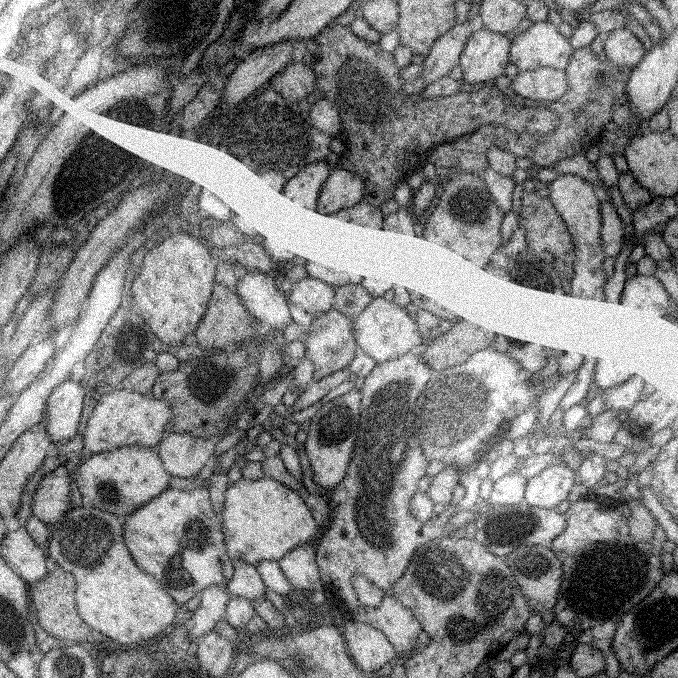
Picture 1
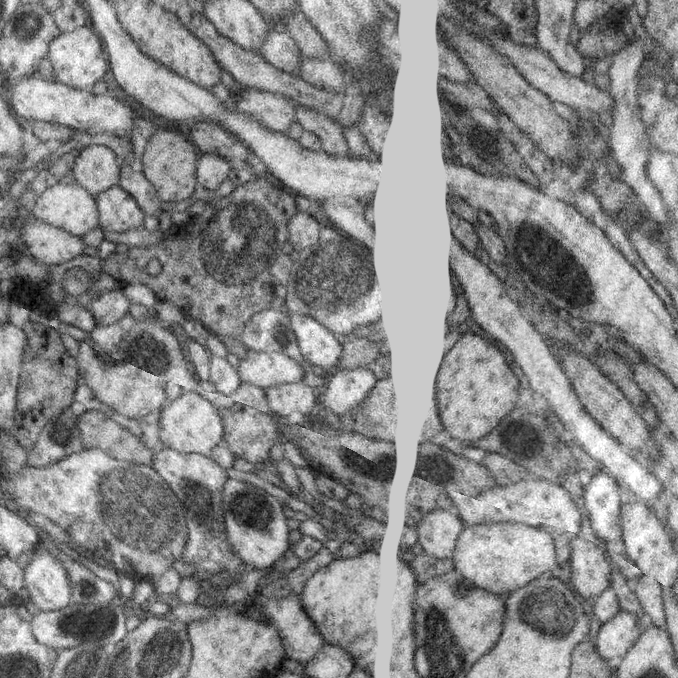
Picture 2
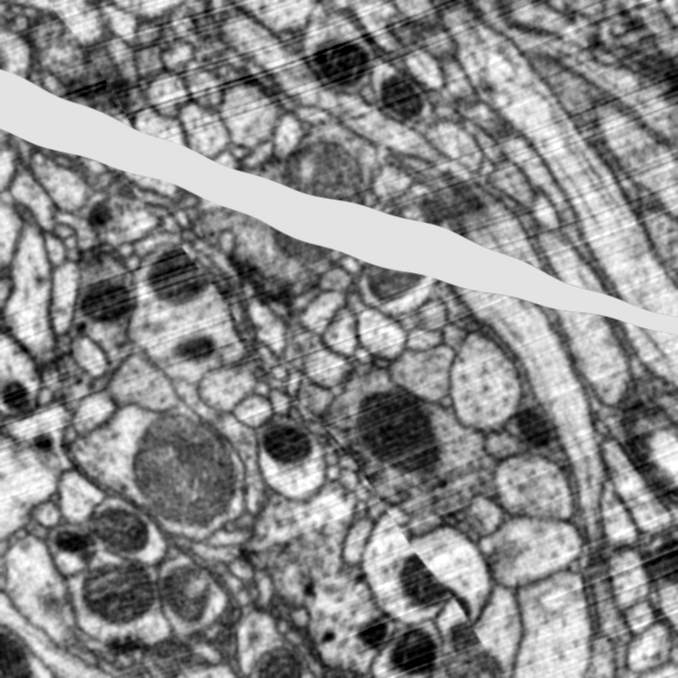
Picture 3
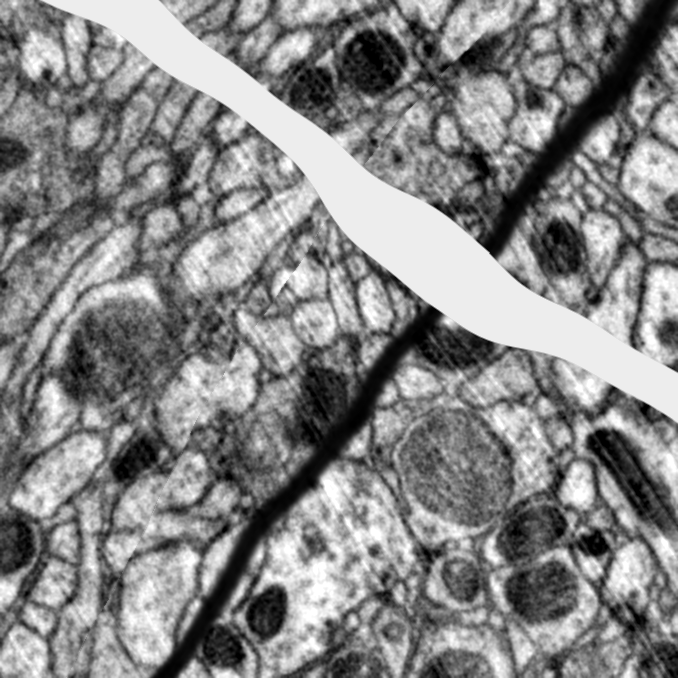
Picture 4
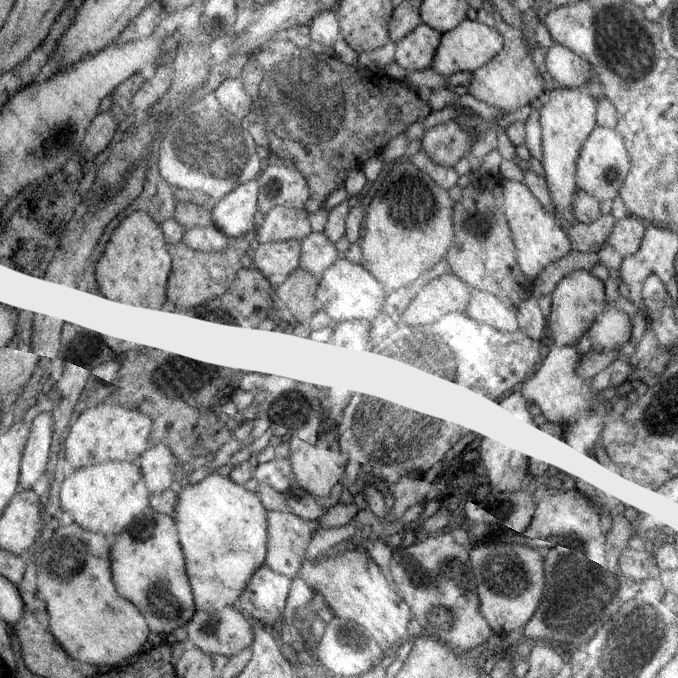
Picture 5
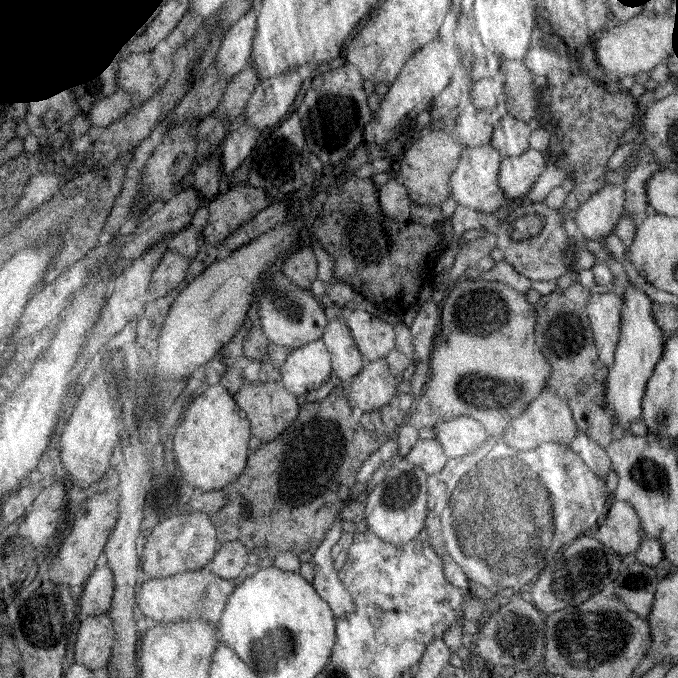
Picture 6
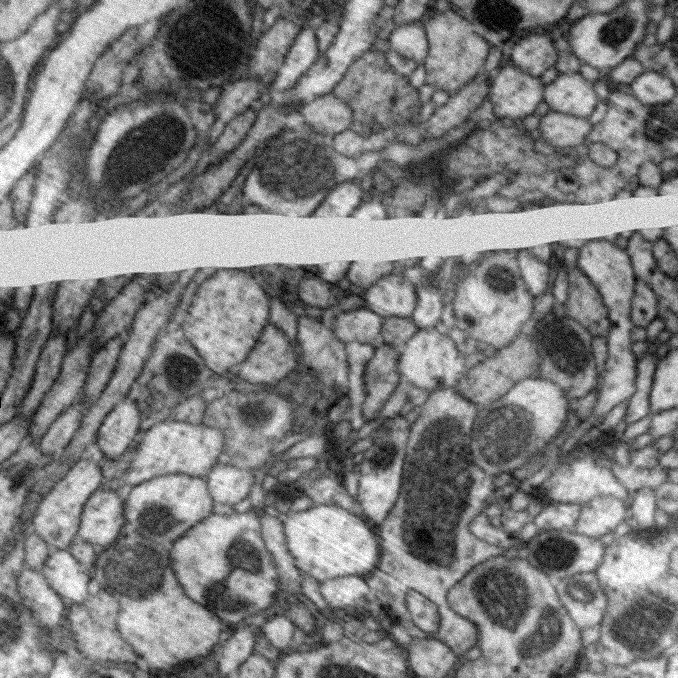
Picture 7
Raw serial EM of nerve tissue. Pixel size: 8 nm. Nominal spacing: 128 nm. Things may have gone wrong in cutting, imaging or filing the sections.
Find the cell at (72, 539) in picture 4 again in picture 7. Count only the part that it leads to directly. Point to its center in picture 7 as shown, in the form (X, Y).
(121, 425)

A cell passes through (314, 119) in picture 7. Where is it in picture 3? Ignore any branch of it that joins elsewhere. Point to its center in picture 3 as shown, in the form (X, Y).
(390, 182)

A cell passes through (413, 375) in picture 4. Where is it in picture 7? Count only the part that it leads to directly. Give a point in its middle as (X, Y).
(430, 361)

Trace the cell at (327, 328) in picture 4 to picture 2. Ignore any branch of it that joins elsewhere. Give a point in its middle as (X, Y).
(317, 344)

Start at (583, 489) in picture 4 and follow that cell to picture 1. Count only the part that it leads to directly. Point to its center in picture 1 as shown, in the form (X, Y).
(546, 490)

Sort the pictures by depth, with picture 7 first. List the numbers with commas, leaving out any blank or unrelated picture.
7, 1, 2, 5, 3, 6, 4

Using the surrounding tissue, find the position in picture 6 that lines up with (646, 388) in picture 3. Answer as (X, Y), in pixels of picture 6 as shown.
(58, 463)

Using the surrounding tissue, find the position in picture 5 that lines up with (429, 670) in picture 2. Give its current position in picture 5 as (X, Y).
(178, 606)

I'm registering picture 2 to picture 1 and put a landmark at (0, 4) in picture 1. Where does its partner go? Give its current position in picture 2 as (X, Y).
(636, 108)

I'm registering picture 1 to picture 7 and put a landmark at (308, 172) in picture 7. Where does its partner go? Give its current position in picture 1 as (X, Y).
(277, 142)

